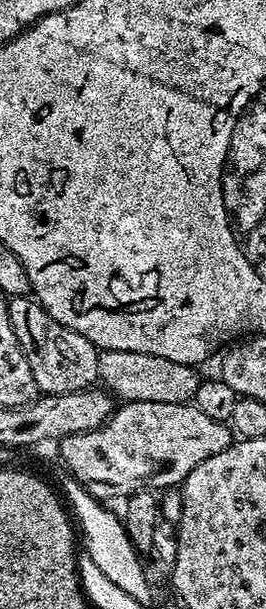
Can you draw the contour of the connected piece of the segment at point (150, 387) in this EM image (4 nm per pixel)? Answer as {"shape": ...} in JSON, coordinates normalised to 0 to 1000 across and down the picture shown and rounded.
{"shape":[[[391,575],[372,585],[372,627],[462,660],[714,662],[756,632],[756,621],[733,612],[722,603],[620,591],[598,581],[560,585],[530,578]]]}

